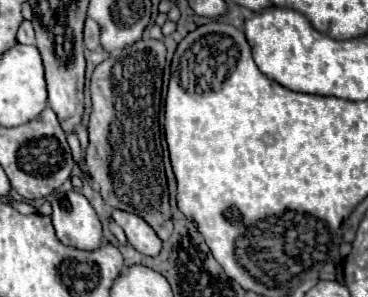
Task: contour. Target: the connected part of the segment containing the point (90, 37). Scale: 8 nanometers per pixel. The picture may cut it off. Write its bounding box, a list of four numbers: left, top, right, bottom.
[84,18,100,50]

